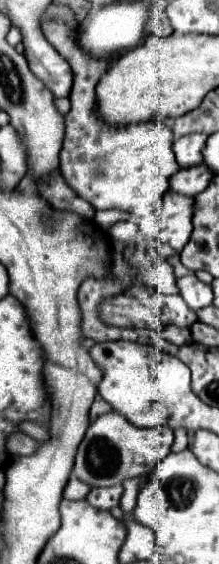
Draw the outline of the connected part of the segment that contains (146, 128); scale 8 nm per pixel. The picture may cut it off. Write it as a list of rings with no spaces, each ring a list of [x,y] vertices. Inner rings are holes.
[[[48,19],[42,23],[42,33],[48,39],[48,43],[72,65],[74,71],[74,87],[70,93],[72,109],[66,115],[66,129],[64,129],[64,143],[60,151],[60,171],[64,179],[72,185],[78,195],[82,195],[96,211],[100,209],[120,209],[128,211],[132,215],[146,215],[152,213],[160,207],[162,195],[170,187],[170,177],[176,175],[180,165],[176,163],[176,155],[172,151],[174,135],[172,129],[168,129],[162,121],[146,121],[146,123],[136,123],[136,125],[124,125],[124,127],[110,127],[104,121],[98,119],[96,115],[96,83],[100,77],[108,71],[110,59],[96,59],[82,51],[76,43],[76,33],[72,27],[68,27],[64,21]]]

